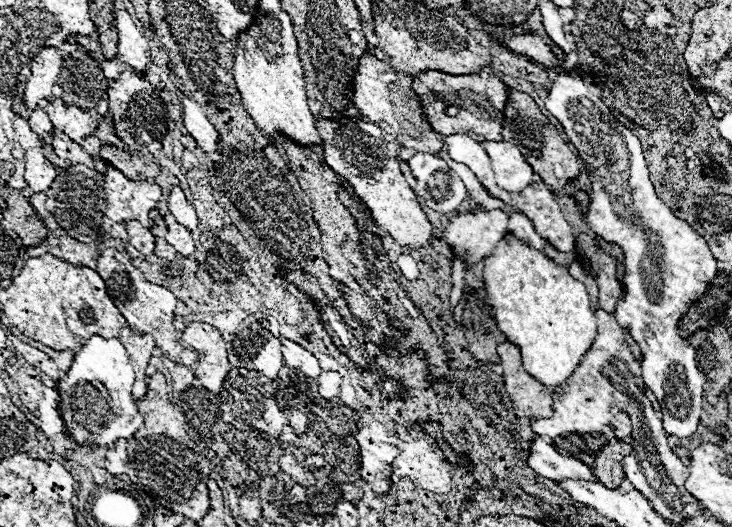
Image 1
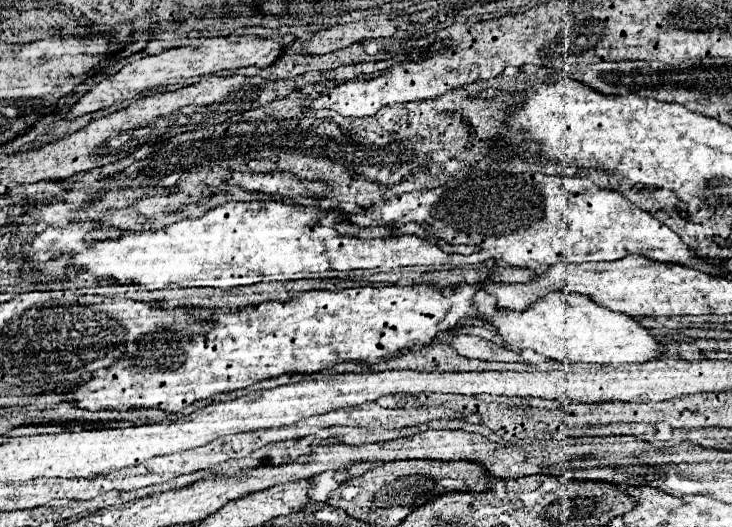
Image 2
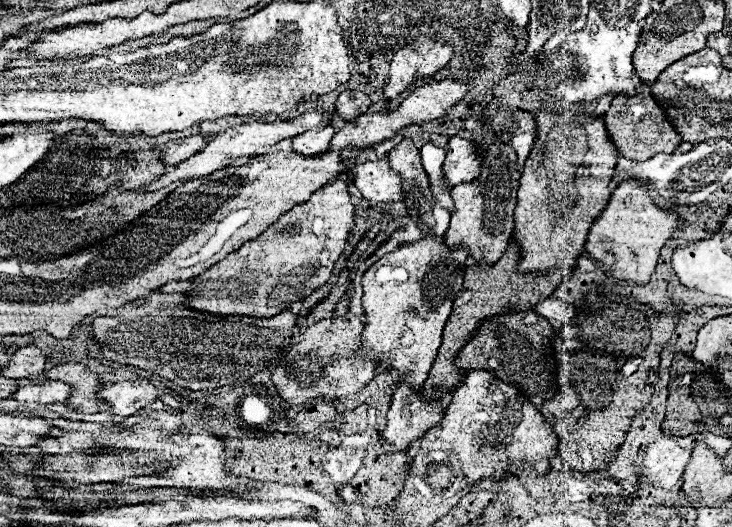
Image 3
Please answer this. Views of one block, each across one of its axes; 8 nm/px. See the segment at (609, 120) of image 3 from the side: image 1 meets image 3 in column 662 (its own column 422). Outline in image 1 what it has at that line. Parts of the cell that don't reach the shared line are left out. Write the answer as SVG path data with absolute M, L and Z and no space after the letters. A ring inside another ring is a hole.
M364 52L360 56L360 64L352 82L352 102L362 116L376 122L388 136L392 136L400 144L400 160L408 160L420 150L436 154L444 148L444 138L436 134L432 126L428 126L424 110L420 106L420 98L412 92L412 76L390 68L384 60L378 60L370 52Z

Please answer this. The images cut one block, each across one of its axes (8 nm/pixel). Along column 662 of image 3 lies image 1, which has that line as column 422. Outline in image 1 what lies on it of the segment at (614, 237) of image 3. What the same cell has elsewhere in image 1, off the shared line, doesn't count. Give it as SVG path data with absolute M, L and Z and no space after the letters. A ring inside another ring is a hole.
M316 116L316 128L320 130L324 162L332 170L350 182L356 196L372 212L374 222L386 230L400 246L426 246L432 240L432 224L418 204L414 190L404 180L396 152L388 148L384 130L374 122L362 118L322 118Z

